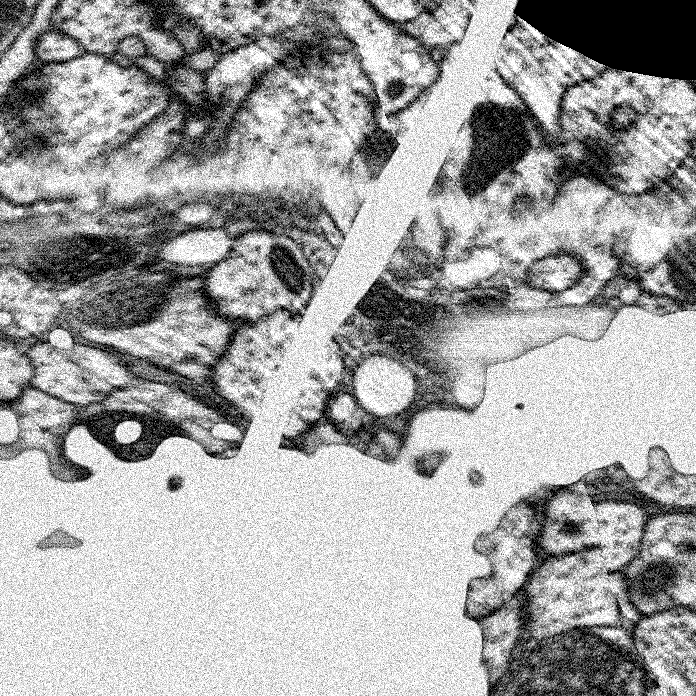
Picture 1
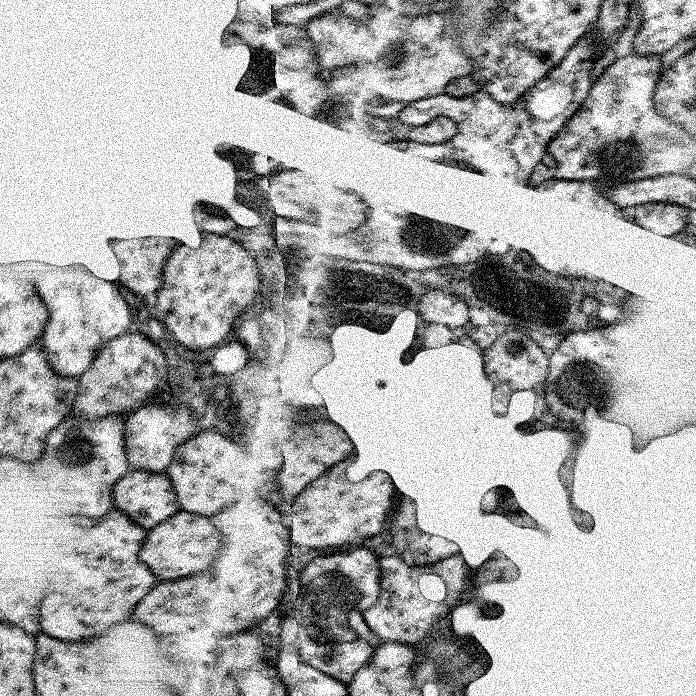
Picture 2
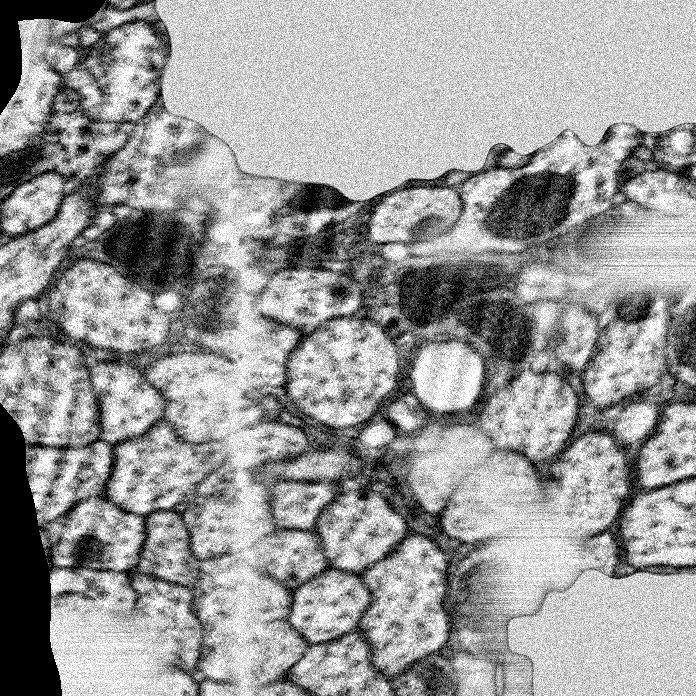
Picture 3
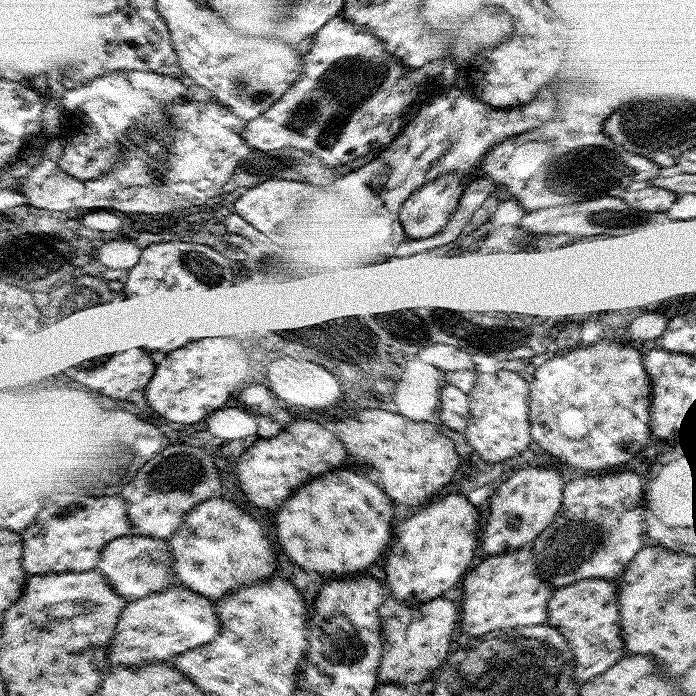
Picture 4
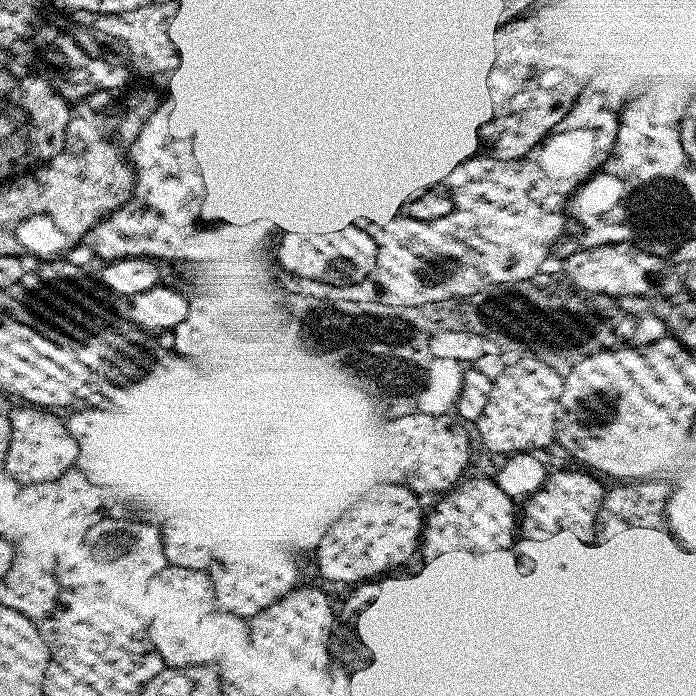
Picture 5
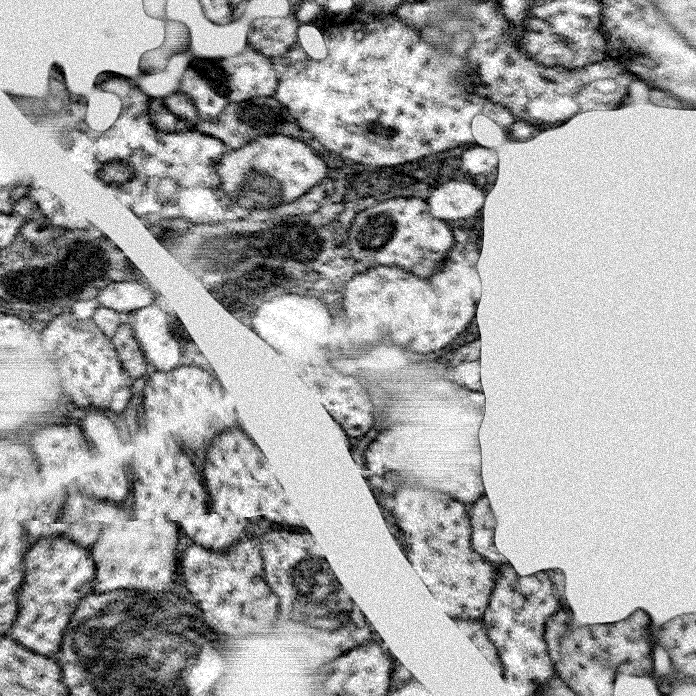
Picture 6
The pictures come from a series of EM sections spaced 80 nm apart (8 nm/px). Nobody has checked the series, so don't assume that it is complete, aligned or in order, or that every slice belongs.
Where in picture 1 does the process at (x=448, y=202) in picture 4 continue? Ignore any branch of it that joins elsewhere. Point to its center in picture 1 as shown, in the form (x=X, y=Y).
(x=558, y=273)

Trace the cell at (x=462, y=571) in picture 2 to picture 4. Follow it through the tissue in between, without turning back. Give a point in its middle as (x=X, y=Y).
(x=411, y=641)

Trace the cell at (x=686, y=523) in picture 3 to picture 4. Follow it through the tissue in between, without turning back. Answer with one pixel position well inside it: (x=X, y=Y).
(x=502, y=591)

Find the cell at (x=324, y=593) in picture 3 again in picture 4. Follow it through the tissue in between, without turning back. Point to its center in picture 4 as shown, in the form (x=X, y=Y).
(x=170, y=622)

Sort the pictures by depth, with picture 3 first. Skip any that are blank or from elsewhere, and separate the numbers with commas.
3, 2, 5, 6, 1, 4

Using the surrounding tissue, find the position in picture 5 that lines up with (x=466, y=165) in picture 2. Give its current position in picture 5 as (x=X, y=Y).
(x=463, y=248)

